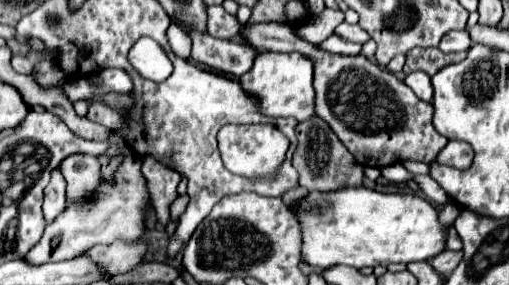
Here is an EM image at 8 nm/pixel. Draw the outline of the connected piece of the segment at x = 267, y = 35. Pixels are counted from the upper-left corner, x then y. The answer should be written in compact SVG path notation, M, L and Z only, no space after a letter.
M283 23L243 25L239 37L245 41L259 39L249 43L261 51L299 51L315 61L313 85L317 93L317 115L329 123L329 127L335 131L347 151L357 159L357 163L379 169L407 159L431 163L449 143L449 139L445 139L433 127L433 105L421 101L401 79L381 69L367 57L341 57L323 53L315 45L295 37L291 27Z

